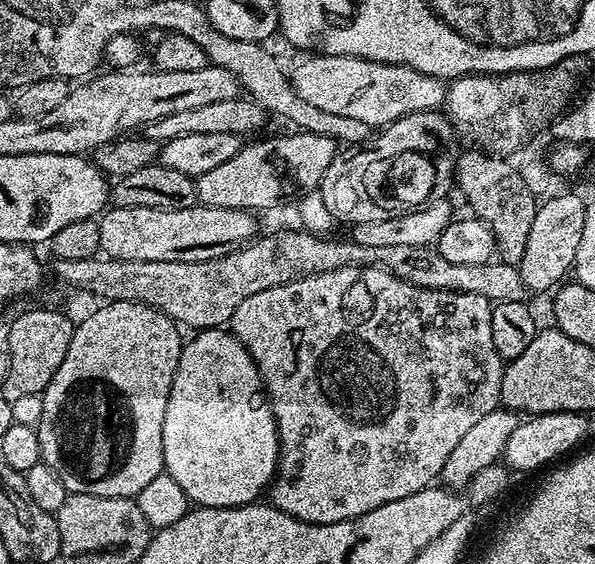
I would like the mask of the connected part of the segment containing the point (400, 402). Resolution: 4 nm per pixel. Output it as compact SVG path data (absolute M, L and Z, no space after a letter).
M374 266L339 268L335 272L307 276L291 284L279 284L279 288L267 288L267 292L255 292L255 296L247 296L247 300L235 308L231 332L253 357L277 421L281 454L277 458L276 475L267 491L271 505L287 512L287 516L295 516L295 520L300 522L335 524L375 512L375 508L403 500L403 496L430 489L438 481L443 464L447 464L447 456L451 456L453 449L459 445L460 438L480 418L487 416L487 412L498 409L503 359L499 352L495 352L495 340L491 340L492 311L493 306L483 296L419 288Z

